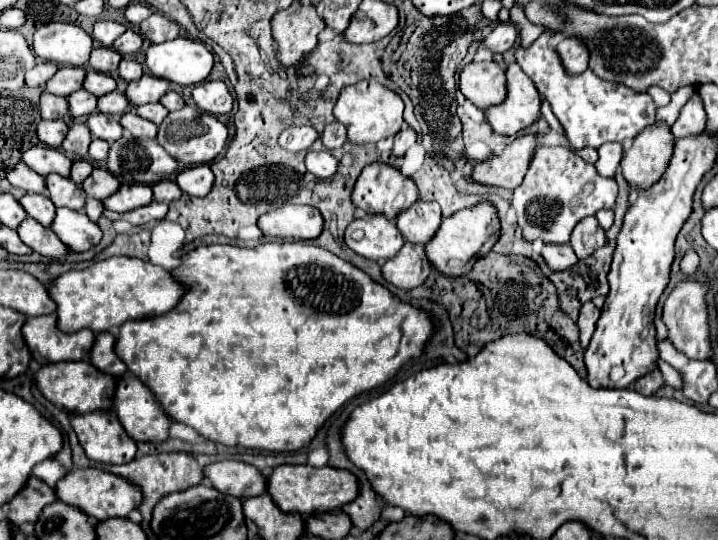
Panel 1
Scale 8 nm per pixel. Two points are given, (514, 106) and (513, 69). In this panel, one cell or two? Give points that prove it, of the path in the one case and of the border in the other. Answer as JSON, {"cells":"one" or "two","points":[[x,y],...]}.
{"cells":"one","points":[[516,88]]}

